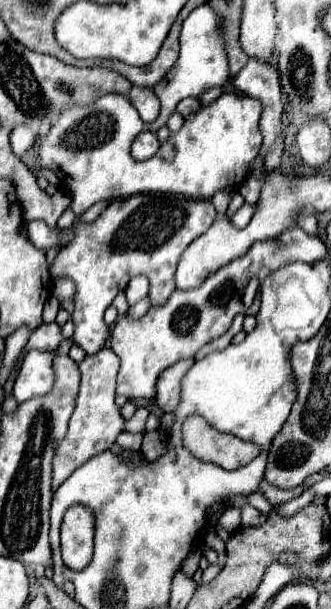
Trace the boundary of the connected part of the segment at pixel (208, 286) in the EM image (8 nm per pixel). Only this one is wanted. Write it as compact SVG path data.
M277 240L255 242L255 246L247 250L247 254L221 266L199 288L185 292L175 290L169 296L169 302L157 308L149 308L149 312L141 320L121 316L115 328L111 330L111 348L121 358L121 368L117 374L117 394L125 394L131 400L155 398L155 382L165 368L169 368L179 360L193 358L201 346L225 334L237 314L257 315L261 304L259 296L245 310L245 304L241 302L243 290L249 278L256 276L263 281L267 274L271 274L279 266L283 266L279 242Z

